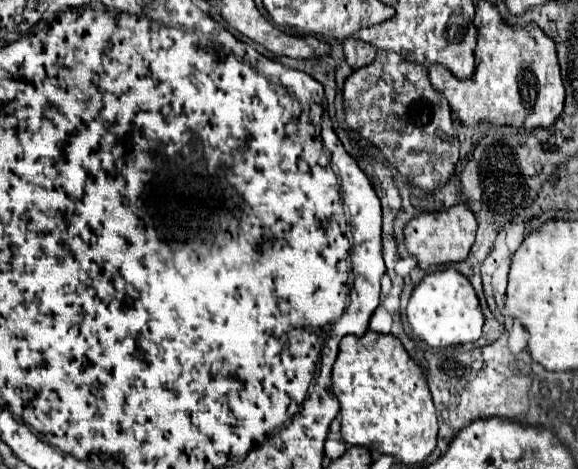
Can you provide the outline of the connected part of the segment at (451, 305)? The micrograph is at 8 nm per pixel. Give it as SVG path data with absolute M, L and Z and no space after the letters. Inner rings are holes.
M445 268L427 274L415 286L407 304L407 320L415 338L423 344L429 348L445 348L477 342L483 326L483 312L471 282L455 268Z

